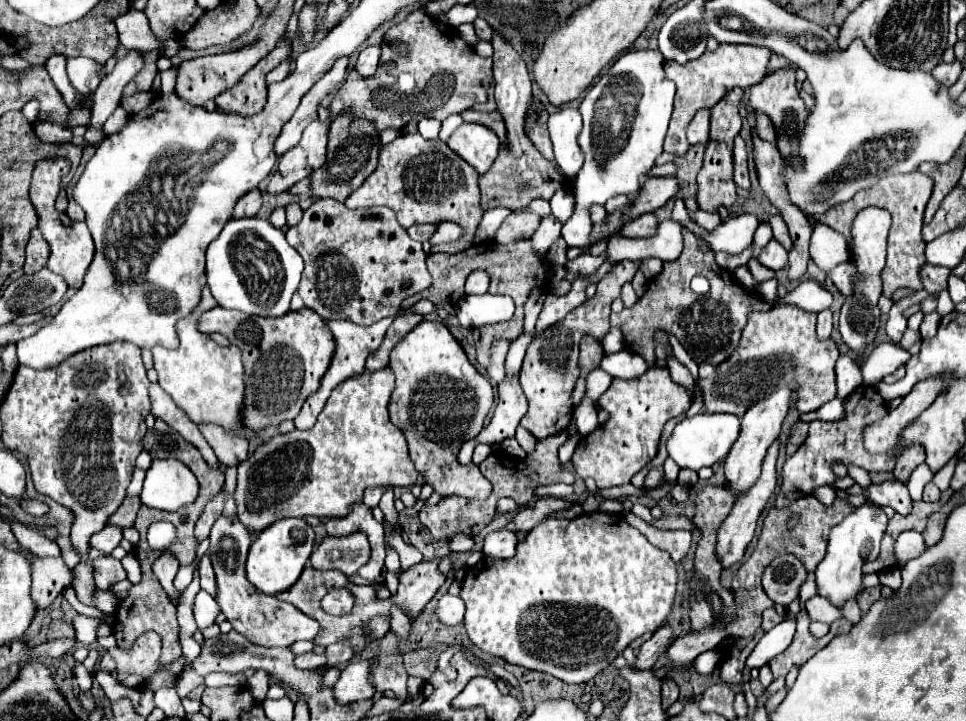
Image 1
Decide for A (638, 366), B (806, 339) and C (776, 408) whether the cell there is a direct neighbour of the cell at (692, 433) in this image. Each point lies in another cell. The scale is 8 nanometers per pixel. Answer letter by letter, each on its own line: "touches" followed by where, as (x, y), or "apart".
A: apart
B: touches (721, 412)
C: touches (737, 438)

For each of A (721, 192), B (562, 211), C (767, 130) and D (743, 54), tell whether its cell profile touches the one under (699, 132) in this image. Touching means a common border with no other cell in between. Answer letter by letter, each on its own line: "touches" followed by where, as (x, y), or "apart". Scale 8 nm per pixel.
A: touches (709, 128)
B: apart
C: apart
D: touches (690, 122)

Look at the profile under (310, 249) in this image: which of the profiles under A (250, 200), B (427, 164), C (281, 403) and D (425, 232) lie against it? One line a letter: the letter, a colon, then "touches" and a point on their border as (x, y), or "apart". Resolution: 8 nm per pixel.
A: apart
B: touches (378, 205)
C: touches (315, 312)
D: touches (412, 237)

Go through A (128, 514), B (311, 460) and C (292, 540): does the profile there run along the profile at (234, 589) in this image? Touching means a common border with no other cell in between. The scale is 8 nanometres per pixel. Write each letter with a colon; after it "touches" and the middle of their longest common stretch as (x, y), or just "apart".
A: apart
B: touches (242, 523)
C: touches (248, 579)

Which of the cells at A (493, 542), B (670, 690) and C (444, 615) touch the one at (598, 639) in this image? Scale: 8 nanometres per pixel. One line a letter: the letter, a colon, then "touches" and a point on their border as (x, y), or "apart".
A: touches (500, 557)
B: apart
C: touches (465, 608)

